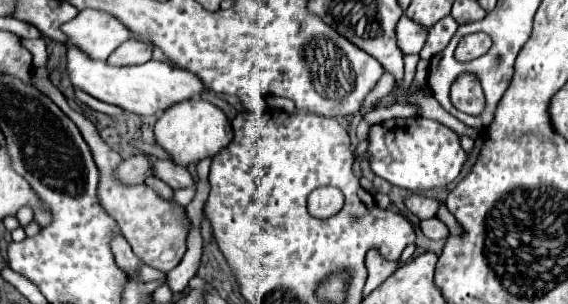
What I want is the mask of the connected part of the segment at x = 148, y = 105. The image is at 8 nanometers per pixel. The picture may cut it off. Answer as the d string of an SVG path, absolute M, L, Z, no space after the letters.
M69 45L67 47L67 75L73 87L89 93L91 97L117 105L125 111L137 113L137 115L157 115L159 111L165 111L167 107L185 101L189 97L197 97L205 87L201 81L195 79L193 73L173 67L165 61L147 61L143 65L131 65L131 67L115 67L107 61L97 61L85 55L79 47Z

